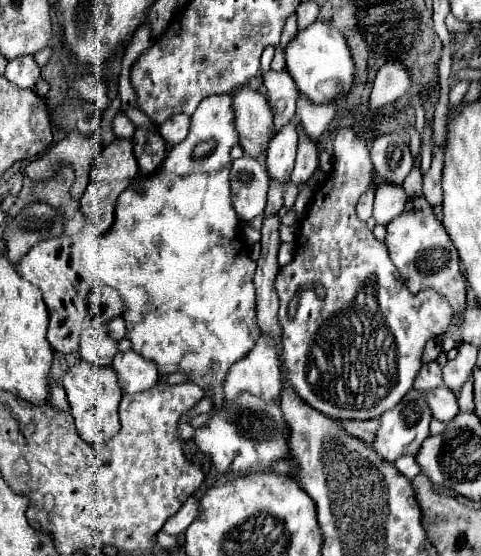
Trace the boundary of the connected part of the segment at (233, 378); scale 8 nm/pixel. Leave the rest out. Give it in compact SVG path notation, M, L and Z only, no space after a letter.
M260 335L254 349L250 349L250 353L230 369L224 383L224 399L228 403L234 401L236 391L242 389L264 399L280 397L282 365L278 353L274 353L274 345L270 345L270 337Z

